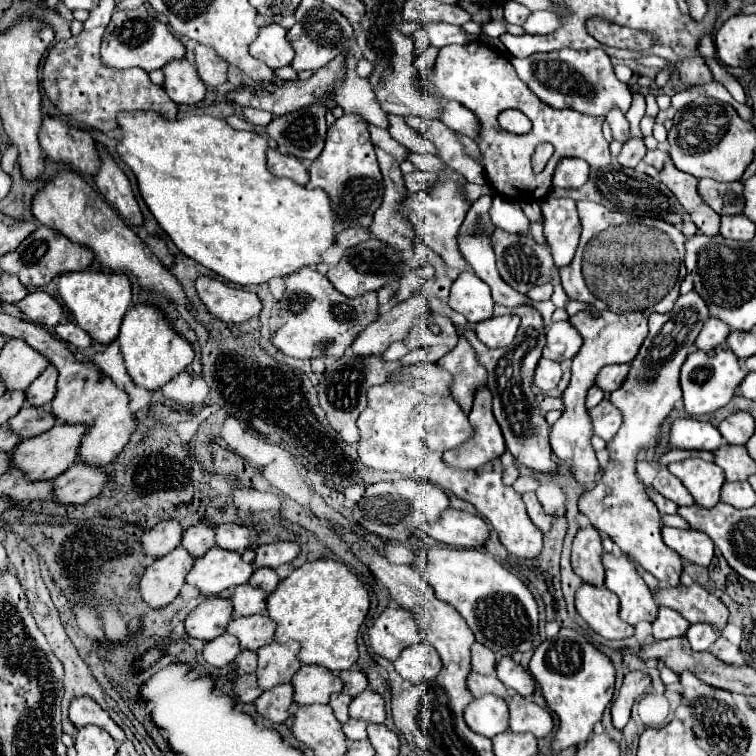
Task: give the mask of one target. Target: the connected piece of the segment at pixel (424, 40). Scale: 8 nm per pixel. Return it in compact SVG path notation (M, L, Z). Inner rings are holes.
M419 30L419 32L411 34L411 38L413 38L413 46L415 46L415 56L419 56L423 50L429 48L429 38L427 38L425 30Z

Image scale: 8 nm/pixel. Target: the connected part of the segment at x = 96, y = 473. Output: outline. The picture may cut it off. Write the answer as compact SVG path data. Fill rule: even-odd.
M75 462L73 468L53 480L55 504L83 504L97 496L107 482L103 468L91 468L83 462Z

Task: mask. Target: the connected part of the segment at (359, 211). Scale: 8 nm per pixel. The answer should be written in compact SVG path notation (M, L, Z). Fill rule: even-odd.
M347 112L335 120L327 130L327 140L321 156L309 168L311 180L307 188L323 188L329 198L333 212L339 222L355 222L365 214L375 214L383 200L383 178L375 158L373 142L369 136L369 122L355 114Z

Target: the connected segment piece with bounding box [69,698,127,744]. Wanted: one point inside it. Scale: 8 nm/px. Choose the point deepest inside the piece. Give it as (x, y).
(83, 711)

